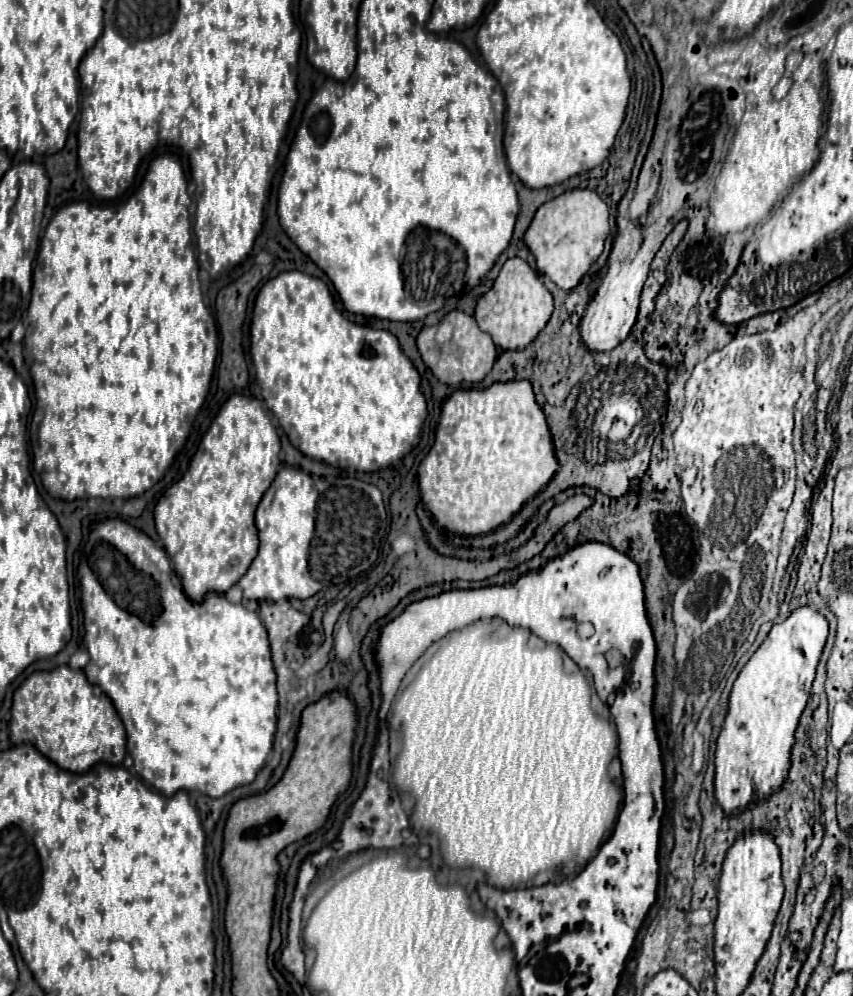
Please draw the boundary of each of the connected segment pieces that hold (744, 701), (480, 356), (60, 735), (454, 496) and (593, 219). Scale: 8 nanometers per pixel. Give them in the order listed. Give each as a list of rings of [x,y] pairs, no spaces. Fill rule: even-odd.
[[[813,606],[797,608],[787,620],[773,624],[765,642],[739,672],[715,748],[715,800],[727,816],[769,800],[787,780],[791,748],[801,712],[809,700],[815,668],[829,624]]]
[[[451,310],[445,320],[451,324],[451,340],[449,342],[435,342],[433,334],[437,334],[437,326],[431,328],[423,328],[417,336],[417,348],[419,354],[425,362],[425,366],[437,376],[437,380],[441,380],[443,384],[449,386],[459,386],[461,382],[481,382],[485,378],[485,374],[493,368],[495,358],[497,358],[497,348],[491,340],[491,336],[487,336],[475,322],[473,316],[461,312],[461,310]]]
[[[65,664],[57,666],[51,672],[45,672],[45,670],[33,672],[15,690],[13,706],[11,706],[9,738],[13,744],[31,742],[43,756],[47,756],[59,768],[69,770],[69,772],[77,772],[77,774],[87,772],[97,762],[121,764],[123,756],[125,756],[125,744],[127,744],[123,722],[119,720],[115,706],[111,704],[111,698],[97,684],[91,684],[85,678],[83,670],[73,670]]]
[[[529,380],[495,382],[489,388],[455,390],[441,404],[441,416],[435,430],[435,442],[421,460],[417,482],[421,500],[441,528],[461,536],[479,536],[495,530],[501,522],[509,522],[521,506],[533,498],[557,472],[559,462],[553,454],[551,432],[545,414],[535,402]]]
[[[573,188],[537,208],[523,242],[537,260],[537,270],[551,278],[559,288],[571,290],[579,284],[589,266],[603,252],[609,234],[609,208],[597,192],[589,188]]]

